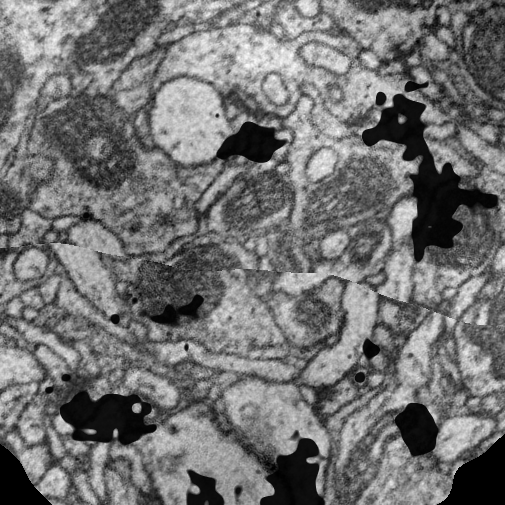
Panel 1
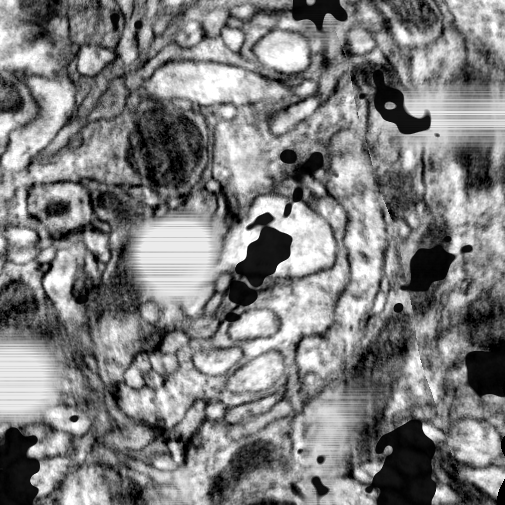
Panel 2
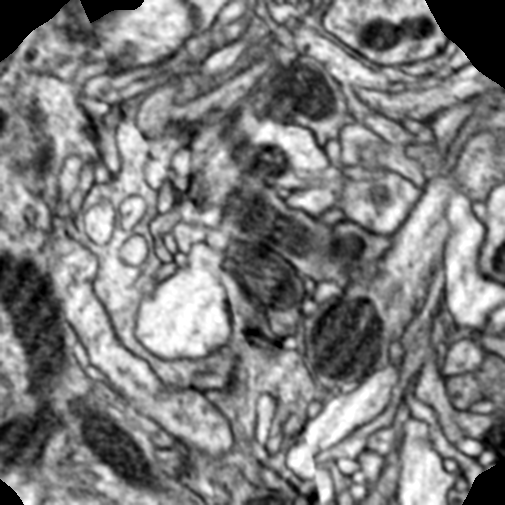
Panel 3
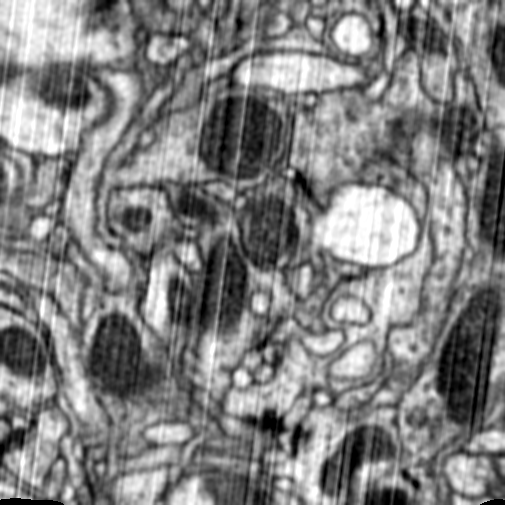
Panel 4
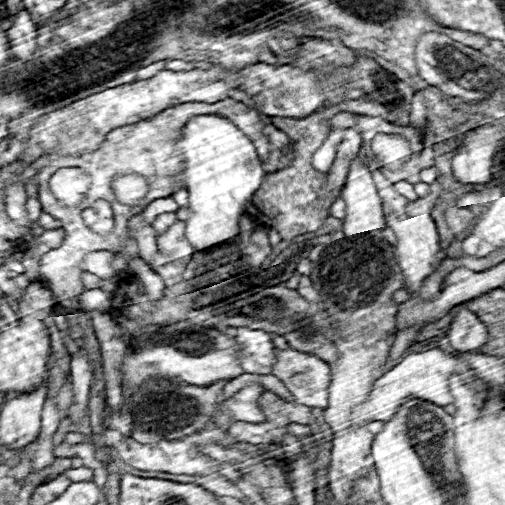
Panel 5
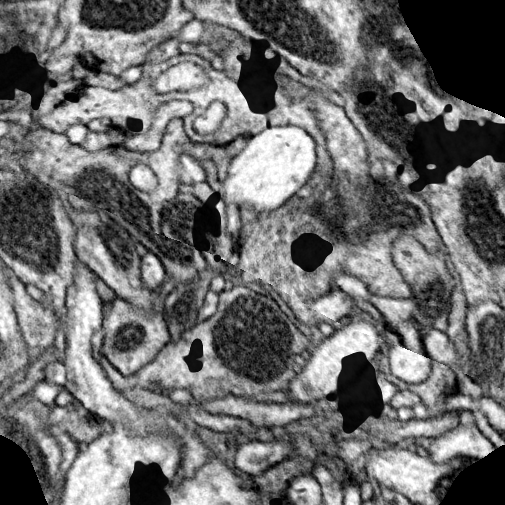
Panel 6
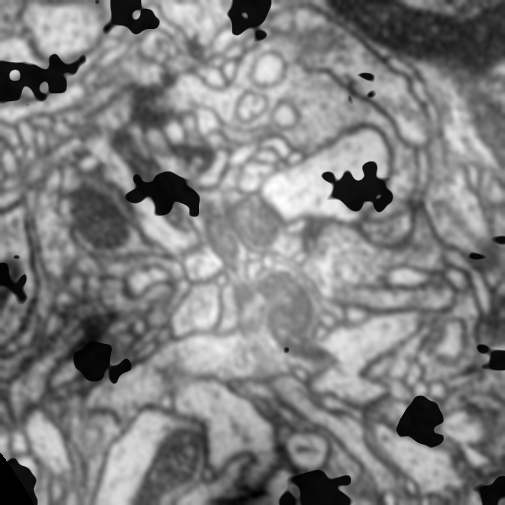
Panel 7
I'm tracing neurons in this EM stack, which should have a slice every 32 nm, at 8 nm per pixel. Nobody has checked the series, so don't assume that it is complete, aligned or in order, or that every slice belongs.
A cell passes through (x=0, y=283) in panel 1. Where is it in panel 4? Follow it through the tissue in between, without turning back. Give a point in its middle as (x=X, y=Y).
(x=362, y=1)

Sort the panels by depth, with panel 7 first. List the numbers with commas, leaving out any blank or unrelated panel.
7, 5, 3, 2, 4, 6, 1

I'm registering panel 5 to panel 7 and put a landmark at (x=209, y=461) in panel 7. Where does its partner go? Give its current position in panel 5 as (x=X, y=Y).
(x=442, y=404)

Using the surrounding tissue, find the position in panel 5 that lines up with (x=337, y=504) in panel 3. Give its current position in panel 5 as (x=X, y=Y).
(x=420, y=154)

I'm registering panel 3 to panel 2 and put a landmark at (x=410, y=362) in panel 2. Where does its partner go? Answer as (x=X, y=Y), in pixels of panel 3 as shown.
(x=18, y=349)

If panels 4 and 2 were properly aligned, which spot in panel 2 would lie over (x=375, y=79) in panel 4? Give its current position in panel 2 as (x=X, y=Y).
(x=305, y=98)

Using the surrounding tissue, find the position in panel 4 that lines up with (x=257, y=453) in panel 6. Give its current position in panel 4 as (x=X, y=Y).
(x=167, y=53)

